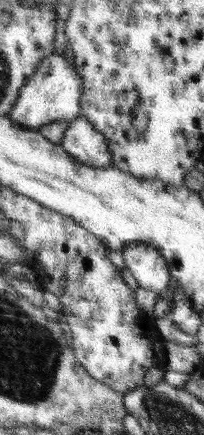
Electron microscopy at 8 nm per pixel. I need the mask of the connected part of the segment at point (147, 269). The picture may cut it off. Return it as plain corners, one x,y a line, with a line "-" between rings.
131,244
118,254
123,267
135,277
141,288
157,292
160,296
167,292
171,281
170,268
166,258
156,247
149,244

